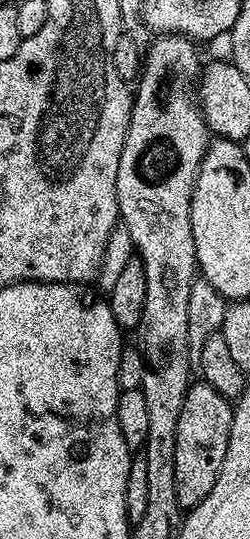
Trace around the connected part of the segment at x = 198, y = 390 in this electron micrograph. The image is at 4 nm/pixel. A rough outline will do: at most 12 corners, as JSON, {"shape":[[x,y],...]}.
{"shape":[[202,381],[177,417],[180,508],[209,497],[221,473],[232,400]]}

